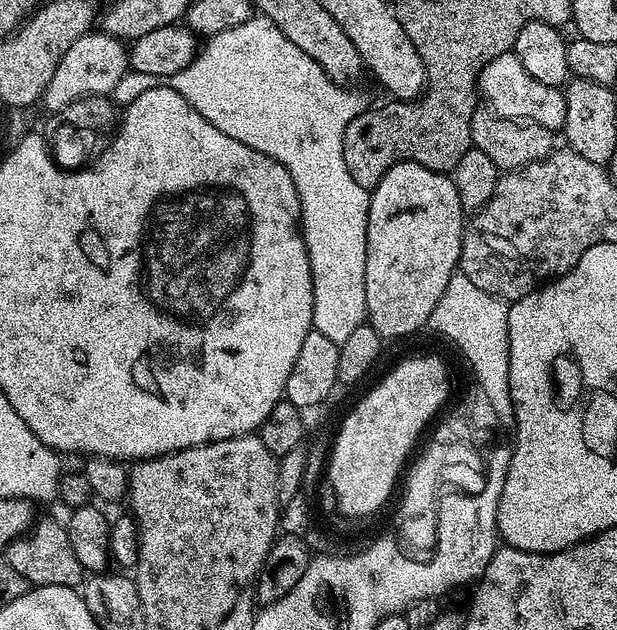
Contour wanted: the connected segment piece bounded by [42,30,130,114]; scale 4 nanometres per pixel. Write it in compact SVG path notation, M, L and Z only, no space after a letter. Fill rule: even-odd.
M103 30L87 32L74 42L74 46L70 46L70 50L66 50L66 54L62 54L62 62L58 62L58 70L54 70L54 78L50 78L46 86L42 104L60 114L64 109L71 108L75 100L85 96L111 94L120 79L130 71L128 53L125 41L117 36L108 36Z

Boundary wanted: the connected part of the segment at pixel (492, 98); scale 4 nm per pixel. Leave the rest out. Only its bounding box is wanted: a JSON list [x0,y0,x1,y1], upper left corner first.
[478,51,566,130]

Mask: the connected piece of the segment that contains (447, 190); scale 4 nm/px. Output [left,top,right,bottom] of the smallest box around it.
[364,160,466,340]

